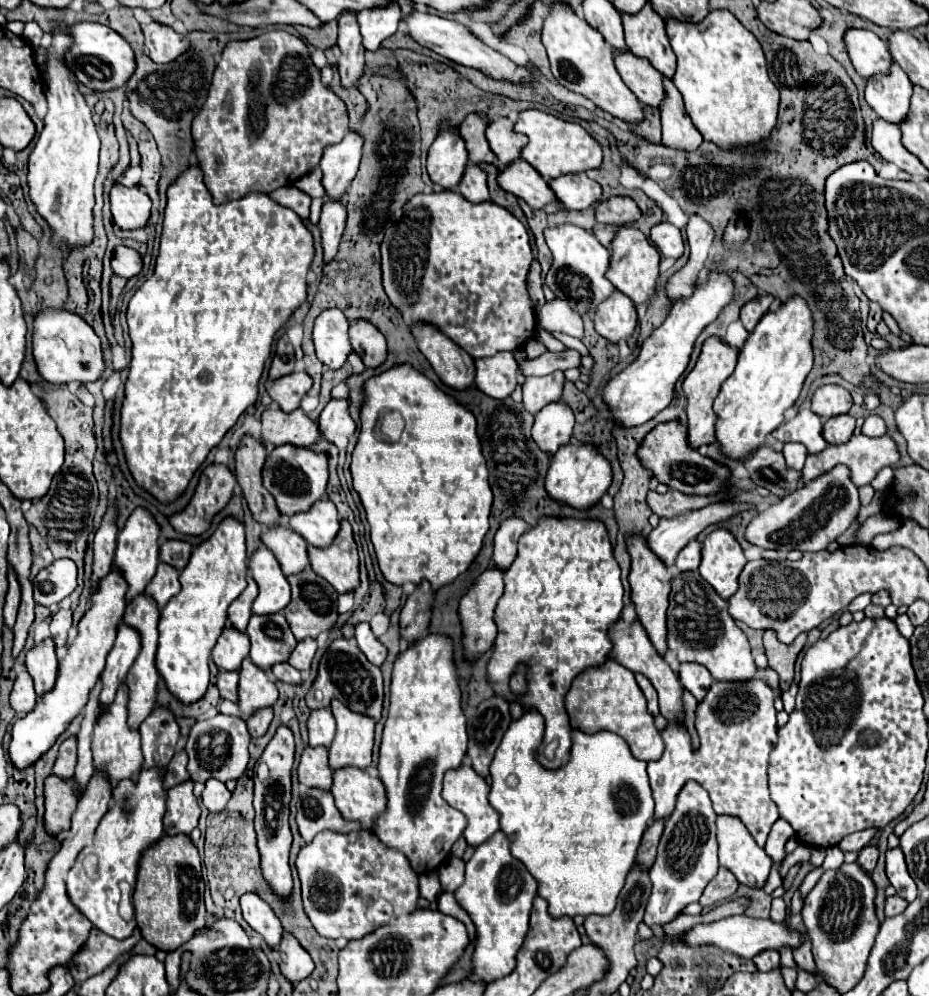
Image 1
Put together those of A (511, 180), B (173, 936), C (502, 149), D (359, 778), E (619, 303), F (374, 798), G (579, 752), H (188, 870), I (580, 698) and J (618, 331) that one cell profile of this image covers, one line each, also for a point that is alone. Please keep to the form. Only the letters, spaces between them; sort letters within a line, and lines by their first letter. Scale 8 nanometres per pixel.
A
B H
C
D F
E J
G
I

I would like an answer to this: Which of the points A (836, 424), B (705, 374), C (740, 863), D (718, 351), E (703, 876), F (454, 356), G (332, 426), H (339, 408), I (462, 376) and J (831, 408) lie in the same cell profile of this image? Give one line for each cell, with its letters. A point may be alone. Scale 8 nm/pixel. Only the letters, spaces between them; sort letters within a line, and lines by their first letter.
A
B D
C
E
F I
G H
J

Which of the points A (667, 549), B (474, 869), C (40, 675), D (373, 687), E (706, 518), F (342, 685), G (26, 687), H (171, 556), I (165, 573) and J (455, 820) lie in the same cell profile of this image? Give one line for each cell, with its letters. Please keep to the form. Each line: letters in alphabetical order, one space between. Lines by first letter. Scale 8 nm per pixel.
A E
B
C
D F
G
H
I
J

